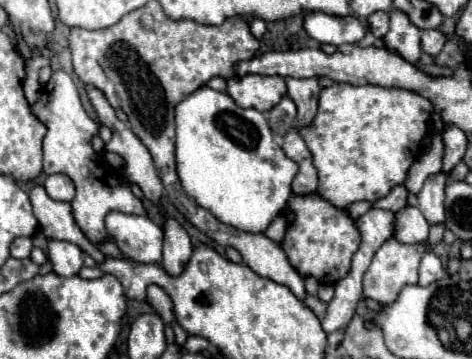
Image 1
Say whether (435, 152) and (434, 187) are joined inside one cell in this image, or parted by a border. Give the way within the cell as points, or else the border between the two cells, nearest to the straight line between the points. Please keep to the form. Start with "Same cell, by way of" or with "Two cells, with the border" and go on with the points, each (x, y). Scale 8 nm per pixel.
Two cells, with the border (417, 206), (417, 196), (418, 193), (422, 190), (422, 187), (424, 186), (426, 179), (428, 179), (428, 177), (431, 177), (432, 175), (442, 172)

